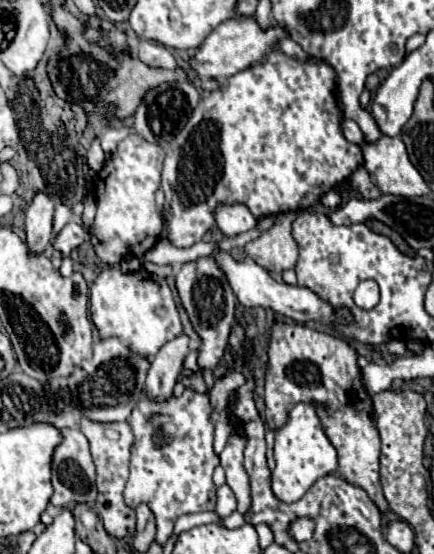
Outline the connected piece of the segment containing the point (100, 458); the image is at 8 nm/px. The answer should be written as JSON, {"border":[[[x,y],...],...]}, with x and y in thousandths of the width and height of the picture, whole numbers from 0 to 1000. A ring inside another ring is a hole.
{"border":[[[191,755],[182,765],[187,780],[200,787],[210,805],[210,823],[224,841],[224,928],[242,946],[242,957],[265,971],[288,971],[311,960],[311,921],[297,917],[283,903],[283,881],[297,863],[297,827],[302,827],[302,805],[306,805],[306,776],[293,762],[214,762],[205,755]]]}

